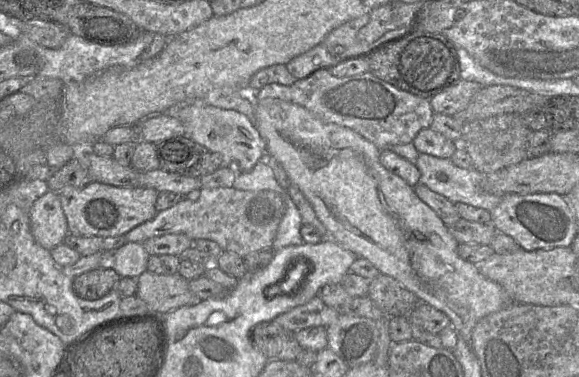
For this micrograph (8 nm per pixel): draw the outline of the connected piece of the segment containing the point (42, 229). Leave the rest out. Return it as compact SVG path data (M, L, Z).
M48 191L34 202L30 227L36 242L45 249L52 250L64 242L69 230L58 192Z

